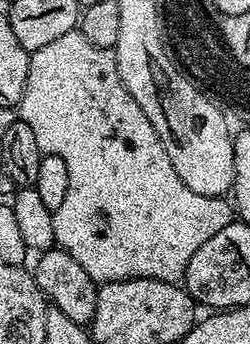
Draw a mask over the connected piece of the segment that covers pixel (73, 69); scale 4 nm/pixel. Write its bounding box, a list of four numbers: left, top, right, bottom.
[16,31,232,283]

